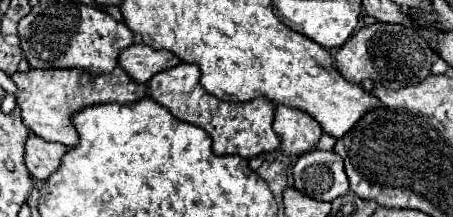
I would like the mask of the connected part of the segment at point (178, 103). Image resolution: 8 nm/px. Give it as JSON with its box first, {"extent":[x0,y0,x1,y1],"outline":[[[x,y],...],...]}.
{"extent":[147,63,281,159],"outline":[[[179,63],[169,71],[157,73],[147,83],[147,87],[149,87],[149,97],[153,97],[153,101],[157,101],[159,105],[167,107],[177,119],[205,129],[213,139],[215,155],[241,155],[245,159],[251,159],[261,153],[275,151],[281,143],[271,129],[275,105],[269,99],[257,97],[245,103],[229,103],[229,101],[225,103],[201,87],[197,65]]]}

